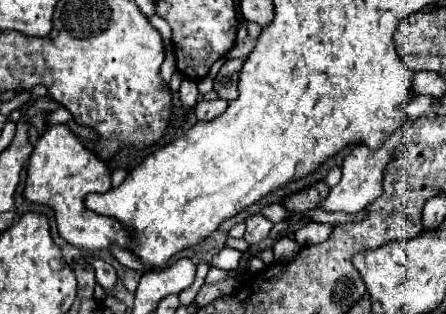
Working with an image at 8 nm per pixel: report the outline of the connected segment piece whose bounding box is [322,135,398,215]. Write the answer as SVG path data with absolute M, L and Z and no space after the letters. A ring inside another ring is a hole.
M390 135L378 151L368 151L368 149L362 151L364 157L360 153L360 147L352 149L348 159L342 165L342 181L334 189L330 189L330 195L322 203L322 209L324 211L344 211L344 213L356 215L356 213L364 211L364 207L370 205L370 201L380 197L382 195L382 175L384 175L386 165L392 161L392 153L394 153L396 143L398 141L392 141L392 135Z

